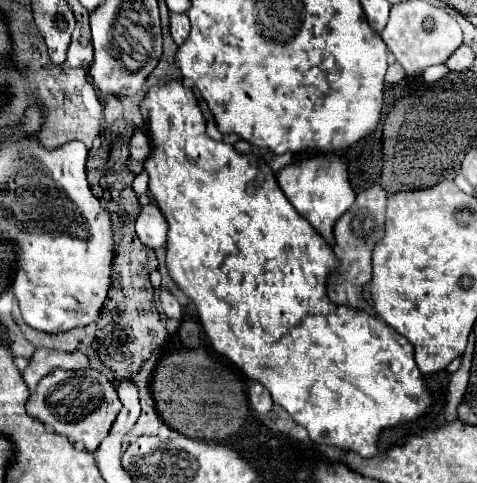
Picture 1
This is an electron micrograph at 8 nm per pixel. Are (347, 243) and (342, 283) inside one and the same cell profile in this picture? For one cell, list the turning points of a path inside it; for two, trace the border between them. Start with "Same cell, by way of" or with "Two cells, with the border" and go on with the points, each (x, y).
Same cell, by way of (345, 263)

